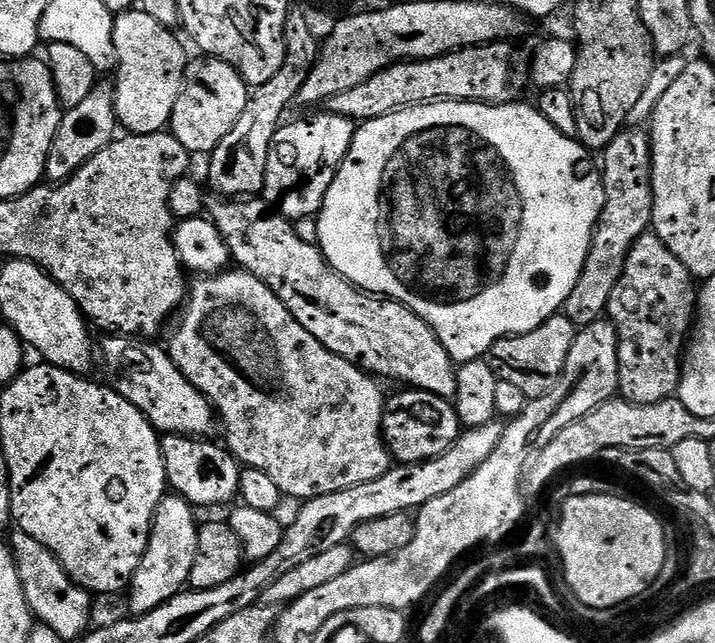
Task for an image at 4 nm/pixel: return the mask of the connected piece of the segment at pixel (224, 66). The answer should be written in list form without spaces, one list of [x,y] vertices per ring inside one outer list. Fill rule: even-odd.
[[[201,59],[201,64],[189,63],[184,88],[174,102],[170,131],[190,154],[204,152],[210,154],[234,130],[234,122],[242,118],[250,95],[250,85],[236,73],[234,66],[221,60]]]

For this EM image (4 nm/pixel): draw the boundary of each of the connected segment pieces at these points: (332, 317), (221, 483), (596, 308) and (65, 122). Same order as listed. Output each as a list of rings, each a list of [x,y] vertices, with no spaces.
[[[216,198],[207,205],[206,212],[220,234],[226,246],[228,255],[233,261],[236,260],[243,271],[257,276],[334,354],[346,358],[350,363],[358,365],[365,372],[373,377],[381,378],[385,376],[388,380],[401,380],[401,385],[407,386],[412,390],[421,392],[432,392],[435,396],[441,396],[443,400],[452,400],[456,395],[456,369],[448,351],[442,346],[442,342],[434,334],[434,330],[418,314],[414,314],[404,304],[399,304],[397,300],[389,300],[383,296],[363,291],[339,276],[337,272],[328,264],[328,259],[320,251],[317,245],[310,242],[302,242],[298,238],[293,225],[281,216],[275,208],[269,206],[260,198]]]
[[[171,434],[162,440],[169,489],[197,509],[212,508],[215,504],[231,505],[231,500],[235,501],[240,494],[240,461],[234,459],[227,447],[212,442],[208,438]]]
[[[631,128],[618,133],[614,142],[602,152],[604,209],[596,223],[582,274],[562,309],[562,315],[570,318],[577,329],[593,324],[607,313],[608,299],[614,294],[614,286],[618,286],[618,278],[622,278],[634,242],[638,242],[638,238],[652,226],[652,142],[647,131]]]
[[[97,83],[92,91],[79,97],[60,117],[54,142],[44,163],[44,176],[52,182],[71,178],[88,160],[94,158],[107,144],[111,144],[118,132],[116,119],[116,93],[111,83]]]

